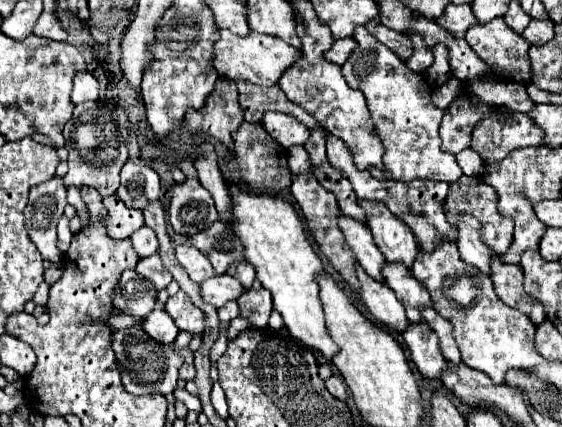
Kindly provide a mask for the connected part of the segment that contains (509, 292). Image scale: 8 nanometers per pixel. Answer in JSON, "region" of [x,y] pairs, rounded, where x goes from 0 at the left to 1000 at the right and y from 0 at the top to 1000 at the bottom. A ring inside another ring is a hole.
{"region":[[[877,607],[874,658],[881,667],[884,696],[891,696],[899,714],[920,719],[927,733],[941,738],[941,747],[952,761],[970,752],[966,719],[931,681],[931,635],[923,621],[906,621],[906,616],[895,616],[891,607]],[[956,714],[959,714],[959,733],[948,733]]]}

